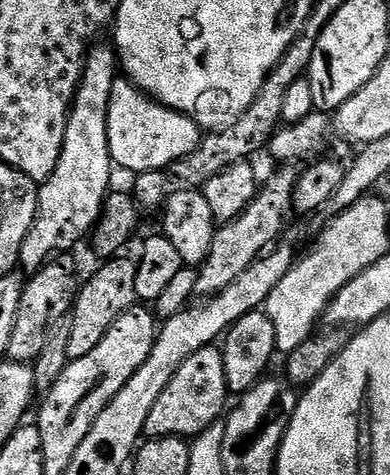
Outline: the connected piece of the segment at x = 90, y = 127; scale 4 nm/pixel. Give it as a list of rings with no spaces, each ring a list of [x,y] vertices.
[[[95,44],[86,54],[86,63],[74,102],[70,106],[64,148],[56,172],[38,188],[36,220],[20,248],[18,266],[27,275],[35,274],[61,250],[70,250],[82,237],[89,235],[98,223],[102,206],[111,189],[110,149],[108,148],[108,100],[115,80],[120,77],[118,51],[113,45]]]

